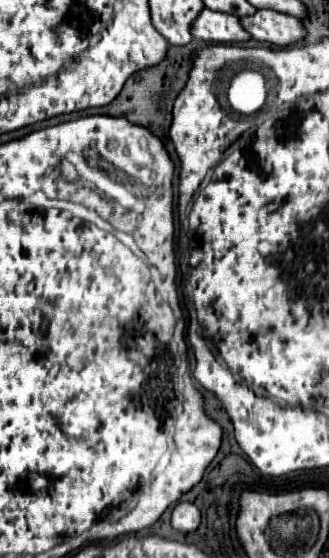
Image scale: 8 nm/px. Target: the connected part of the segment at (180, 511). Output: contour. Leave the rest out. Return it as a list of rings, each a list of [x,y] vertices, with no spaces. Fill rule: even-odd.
[[[179,502],[171,514],[171,526],[179,532],[193,532],[201,524],[201,512],[193,502]]]

